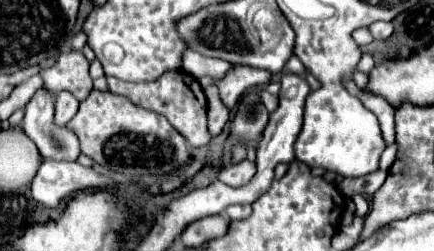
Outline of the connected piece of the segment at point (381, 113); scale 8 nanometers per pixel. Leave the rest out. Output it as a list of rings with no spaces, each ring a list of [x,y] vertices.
[[[353,80],[344,81],[344,86],[351,95],[357,96],[362,101],[364,107],[368,107],[378,117],[378,123],[382,129],[382,139],[386,145],[390,145],[394,141],[394,109],[386,101],[382,101],[382,97],[364,93]]]

